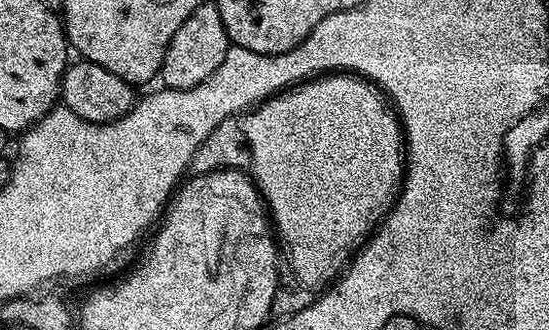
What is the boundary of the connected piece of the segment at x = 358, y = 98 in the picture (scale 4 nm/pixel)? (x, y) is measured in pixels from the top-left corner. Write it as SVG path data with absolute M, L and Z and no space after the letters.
M325 73L320 77L314 77L266 99L264 103L254 106L248 114L249 122L245 130L249 131L250 142L254 142L254 166L251 170L251 178L261 192L262 200L271 216L271 223L275 228L276 238L283 248L284 258L285 255L289 258L289 267L293 270L292 278L304 280L304 284L312 289L328 288L344 272L358 248L366 242L371 229L376 228L388 215L401 193L407 155L403 150L403 128L398 116L387 102L386 96L374 84L353 73Z

